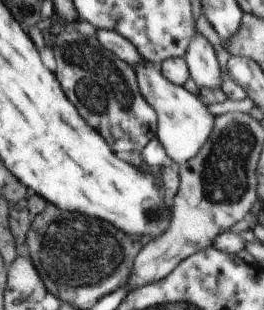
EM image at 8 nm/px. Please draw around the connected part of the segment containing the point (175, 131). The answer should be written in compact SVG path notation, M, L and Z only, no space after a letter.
M142 59L134 67L139 88L144 99L157 113L157 138L162 142L166 153L179 165L179 167L193 158L200 148L209 139L213 132L214 116L200 101L197 95L188 92L184 86L176 85L162 75L154 64Z

